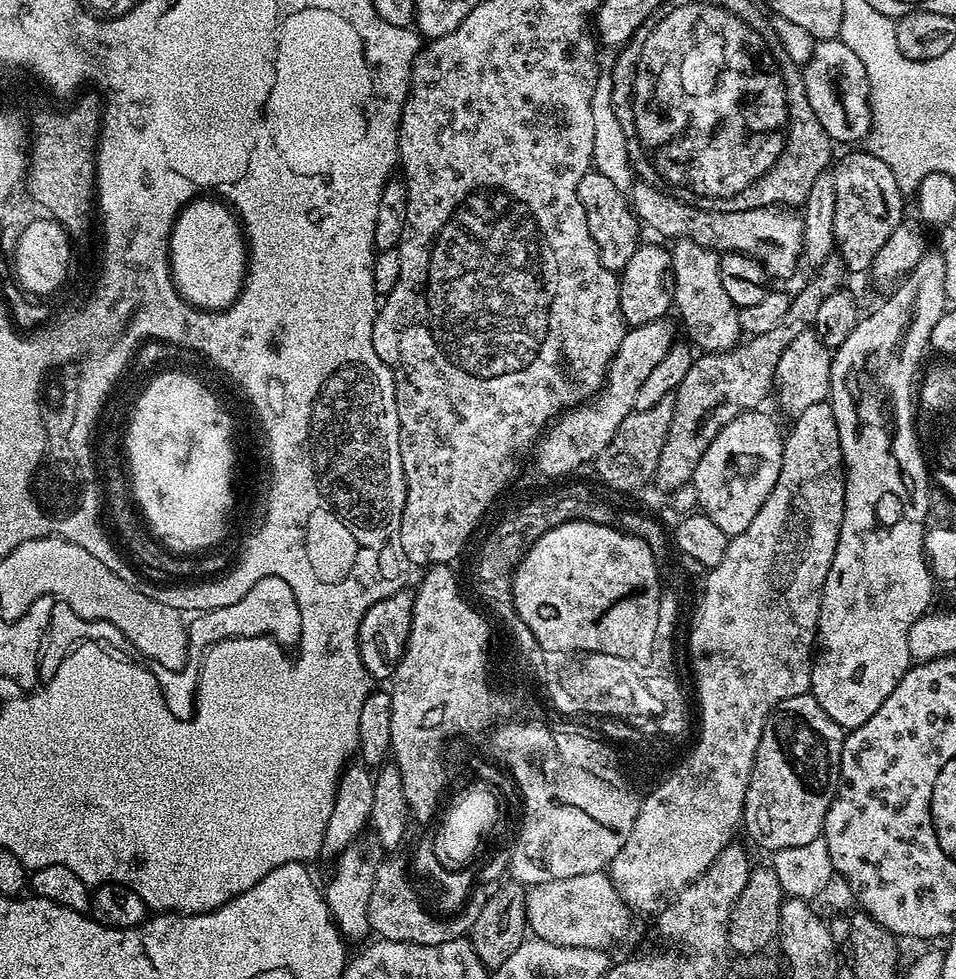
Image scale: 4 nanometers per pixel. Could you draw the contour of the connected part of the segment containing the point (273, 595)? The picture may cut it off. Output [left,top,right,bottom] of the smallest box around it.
[192,576,299,648]

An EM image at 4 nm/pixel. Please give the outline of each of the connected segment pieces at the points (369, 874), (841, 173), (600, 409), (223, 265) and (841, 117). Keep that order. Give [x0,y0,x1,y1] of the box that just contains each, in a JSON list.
[[322,834,386,941],[831,150,906,273],[535,319,677,476],[166,201,246,314],[802,38,872,146]]

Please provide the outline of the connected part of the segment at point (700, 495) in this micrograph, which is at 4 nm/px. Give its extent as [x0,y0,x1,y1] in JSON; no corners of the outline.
[692,410,784,535]

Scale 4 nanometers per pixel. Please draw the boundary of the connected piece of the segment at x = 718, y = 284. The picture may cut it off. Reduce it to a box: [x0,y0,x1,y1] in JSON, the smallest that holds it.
[671,238,741,353]

